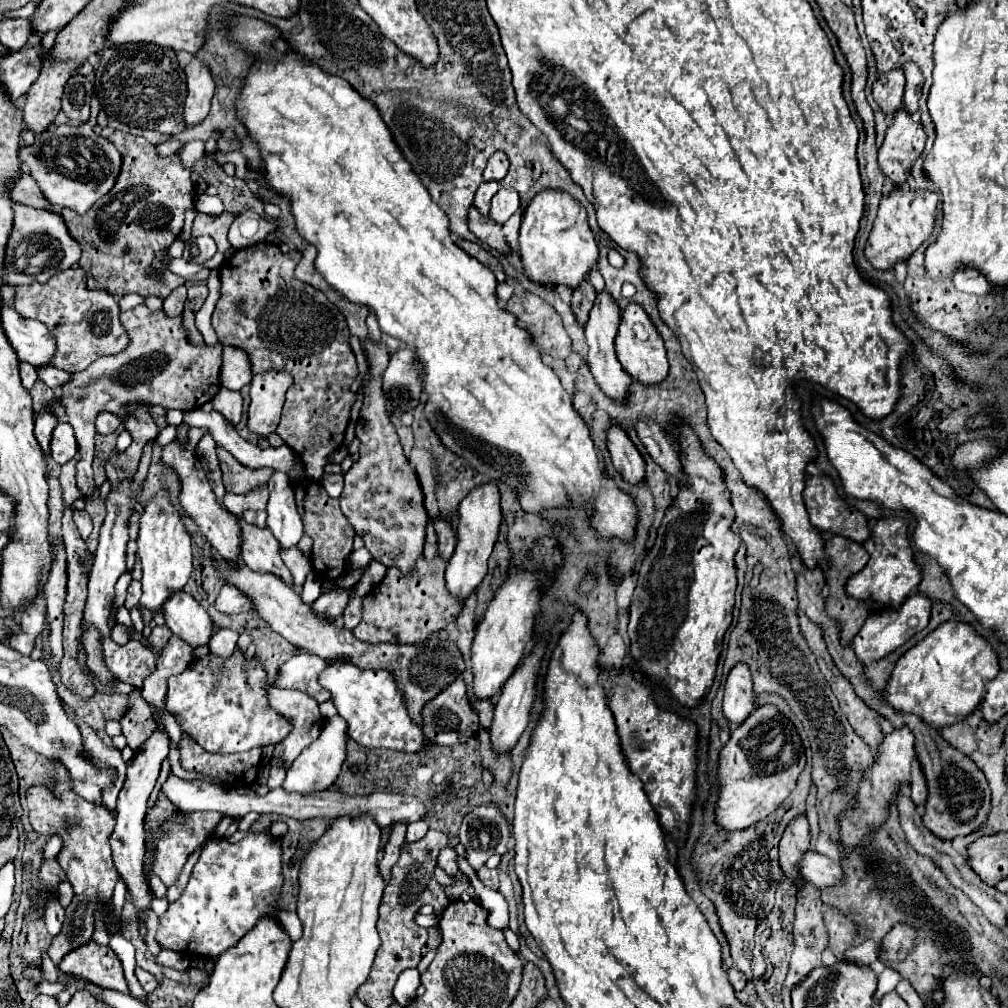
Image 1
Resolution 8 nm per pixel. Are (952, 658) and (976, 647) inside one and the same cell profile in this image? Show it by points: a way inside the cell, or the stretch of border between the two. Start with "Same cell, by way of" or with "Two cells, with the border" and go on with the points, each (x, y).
Same cell, by way of (964, 653)

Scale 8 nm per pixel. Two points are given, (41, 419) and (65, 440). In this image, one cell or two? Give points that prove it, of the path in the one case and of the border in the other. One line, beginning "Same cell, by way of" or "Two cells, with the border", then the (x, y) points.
Two cells, with the border (50, 455), (50, 445), (53, 429), (56, 429), (56, 426), (59, 424), (59, 421), (61, 419)

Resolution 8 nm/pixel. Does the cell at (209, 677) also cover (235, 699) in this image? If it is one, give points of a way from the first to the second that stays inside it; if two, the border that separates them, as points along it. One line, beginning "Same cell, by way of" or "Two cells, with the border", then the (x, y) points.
Same cell, by way of (222, 689)

